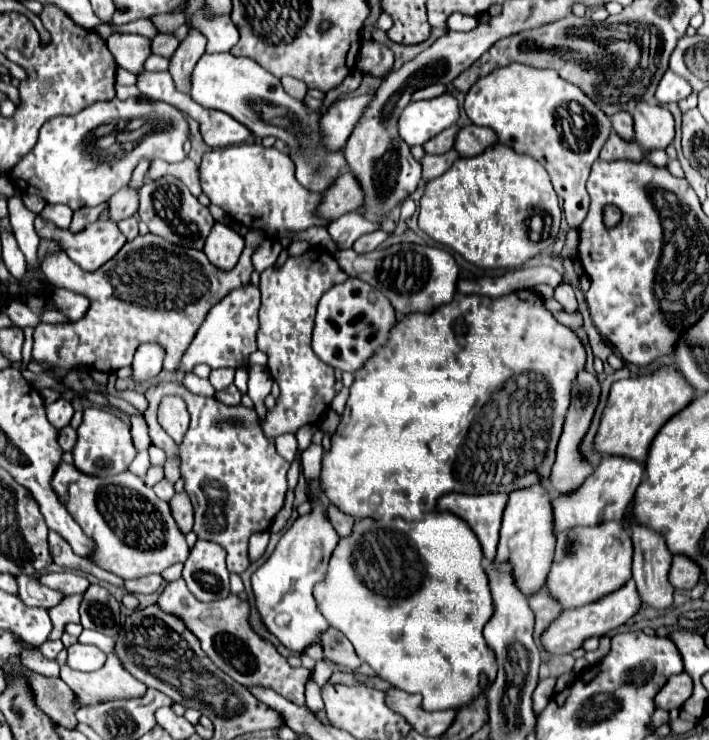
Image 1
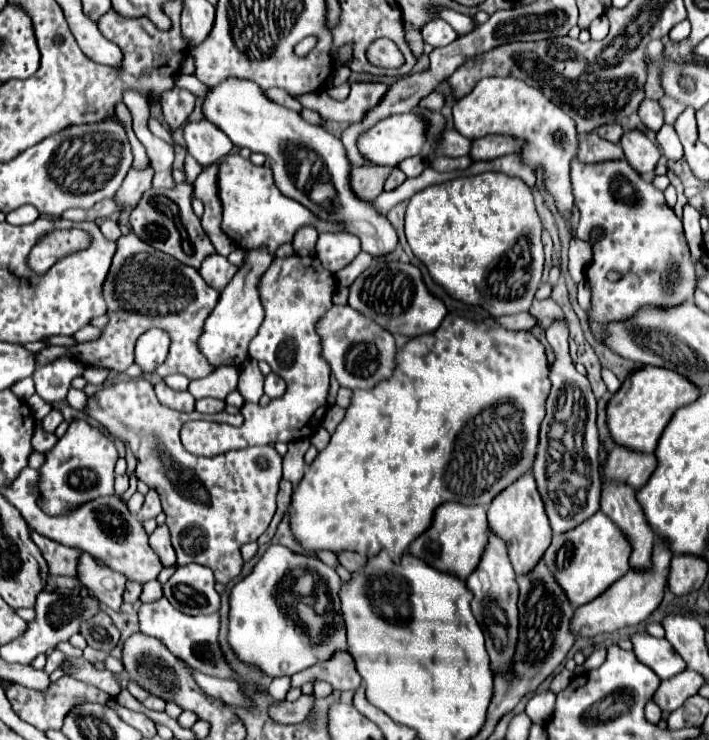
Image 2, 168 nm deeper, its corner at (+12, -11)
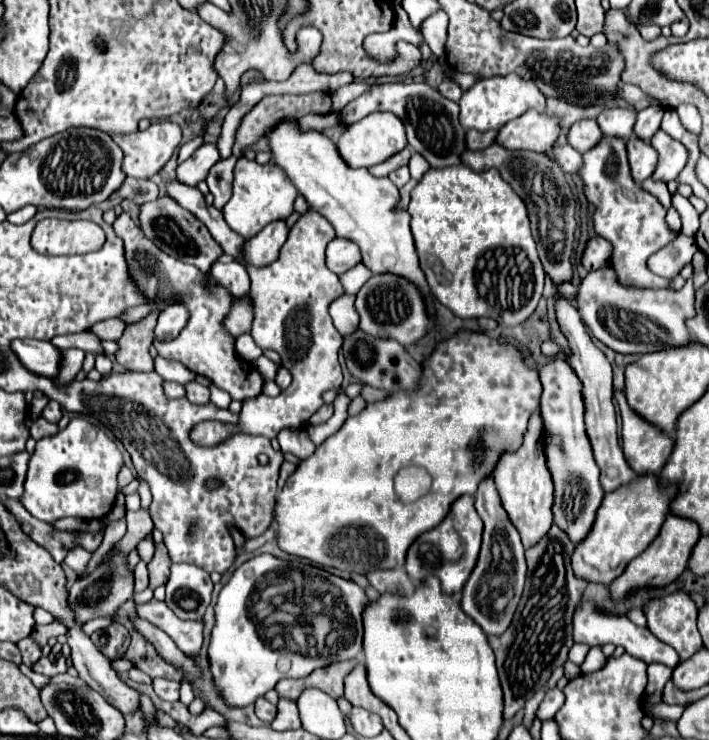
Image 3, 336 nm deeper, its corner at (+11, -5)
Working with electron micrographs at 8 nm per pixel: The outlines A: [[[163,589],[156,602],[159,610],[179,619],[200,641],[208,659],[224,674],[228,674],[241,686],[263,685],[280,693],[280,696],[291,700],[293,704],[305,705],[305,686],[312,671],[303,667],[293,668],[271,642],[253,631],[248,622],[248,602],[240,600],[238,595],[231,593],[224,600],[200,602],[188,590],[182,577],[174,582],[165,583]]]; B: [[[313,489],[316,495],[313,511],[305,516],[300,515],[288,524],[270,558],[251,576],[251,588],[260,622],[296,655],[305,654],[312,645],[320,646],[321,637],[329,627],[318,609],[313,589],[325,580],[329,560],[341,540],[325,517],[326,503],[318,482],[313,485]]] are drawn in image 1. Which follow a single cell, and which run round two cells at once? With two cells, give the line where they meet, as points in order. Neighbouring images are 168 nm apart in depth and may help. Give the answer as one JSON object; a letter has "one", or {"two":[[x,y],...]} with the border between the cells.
{"A":"one","B":"one"}

